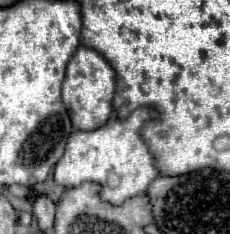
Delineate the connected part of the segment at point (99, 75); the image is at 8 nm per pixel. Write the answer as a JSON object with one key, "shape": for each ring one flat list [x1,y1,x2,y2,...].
{"shape":[[78,46,76,54,68,62,66,78,62,84,62,102,68,110,70,122,76,130,96,130,106,124,112,114,112,96,114,96,116,74,110,64,96,52,86,46]]}

